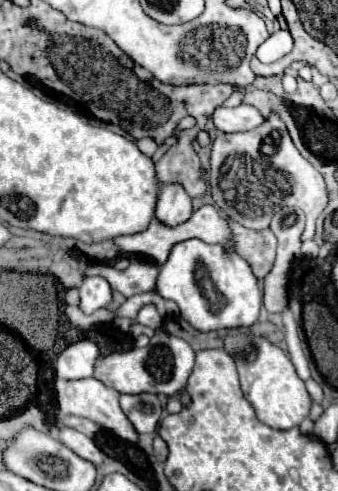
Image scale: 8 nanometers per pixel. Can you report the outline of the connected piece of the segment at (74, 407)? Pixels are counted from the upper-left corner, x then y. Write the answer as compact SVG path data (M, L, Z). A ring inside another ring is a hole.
M89 377L89 379L77 379L77 381L59 379L55 383L55 391L57 391L57 401L59 401L61 413L91 419L91 421L103 425L105 429L111 429L115 435L119 435L121 439L125 439L129 443L137 443L139 441L139 433L135 431L135 427L131 425L131 421L127 419L127 415L119 407L119 393L115 389L105 387L97 379Z

